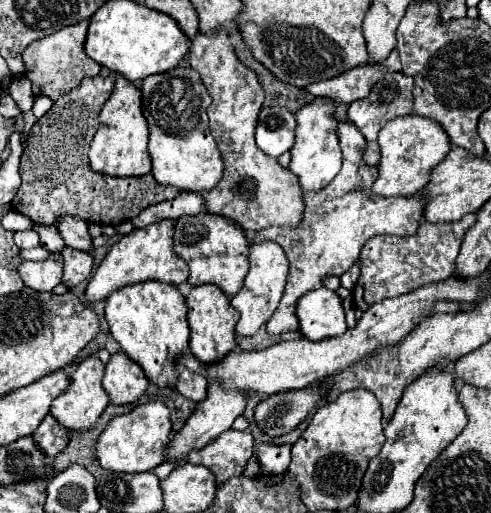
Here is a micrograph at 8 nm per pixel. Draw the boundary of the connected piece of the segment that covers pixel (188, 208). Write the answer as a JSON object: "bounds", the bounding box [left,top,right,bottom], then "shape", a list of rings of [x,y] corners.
{"bounds":[132,192,206,228],"shape":[[[178,192],[176,198],[172,200],[164,200],[160,204],[152,204],[148,206],[144,212],[140,212],[140,216],[136,216],[132,220],[134,228],[144,228],[156,220],[164,220],[164,218],[180,218],[184,214],[200,214],[206,212],[204,208],[204,200],[200,198],[198,192]]]}

